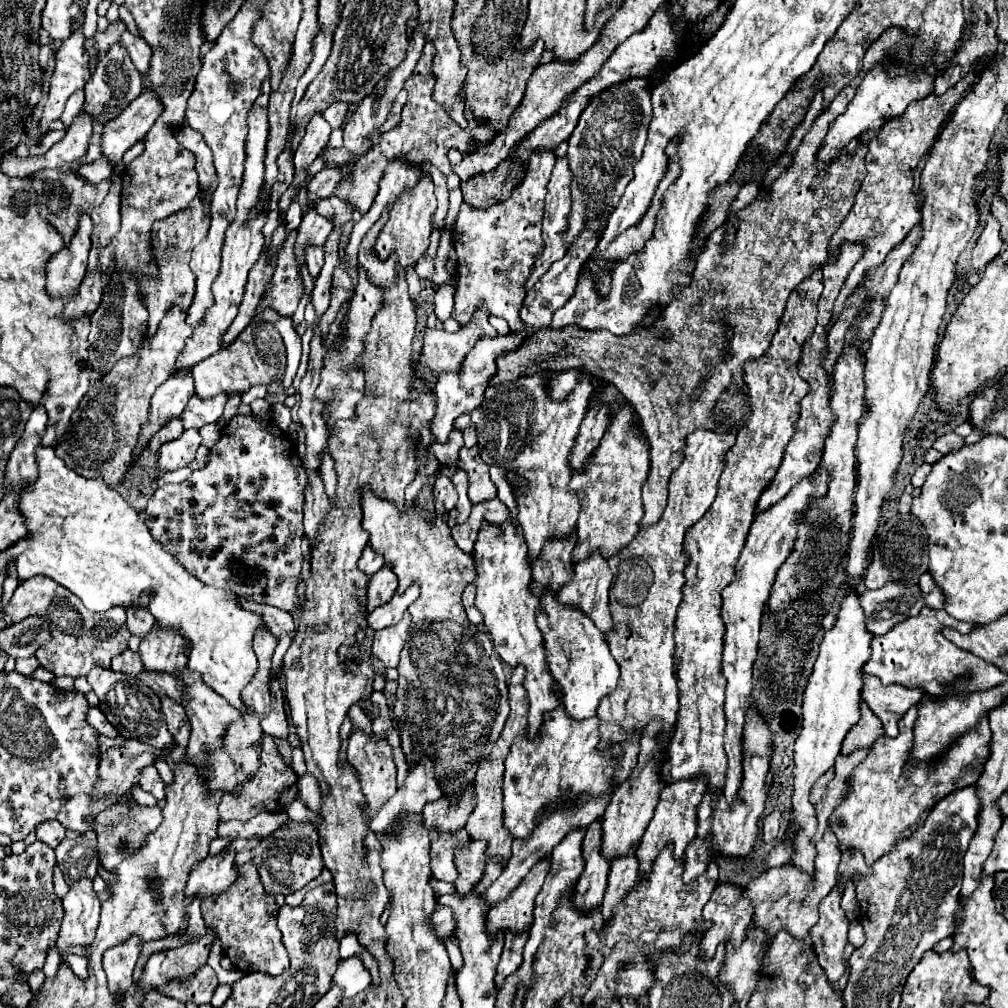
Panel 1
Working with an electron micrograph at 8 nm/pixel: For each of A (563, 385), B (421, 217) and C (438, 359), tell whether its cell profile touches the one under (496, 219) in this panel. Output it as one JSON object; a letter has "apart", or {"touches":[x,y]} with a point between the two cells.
{"A":"apart","B":"apart","C":{"touches":[476,306]}}

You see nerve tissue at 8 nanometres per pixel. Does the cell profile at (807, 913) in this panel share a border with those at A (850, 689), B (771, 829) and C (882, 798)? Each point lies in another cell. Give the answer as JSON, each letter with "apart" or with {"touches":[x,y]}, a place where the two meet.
{"A":{"touches":[813,864]},"B":"apart","C":{"touches":[835,836]}}

